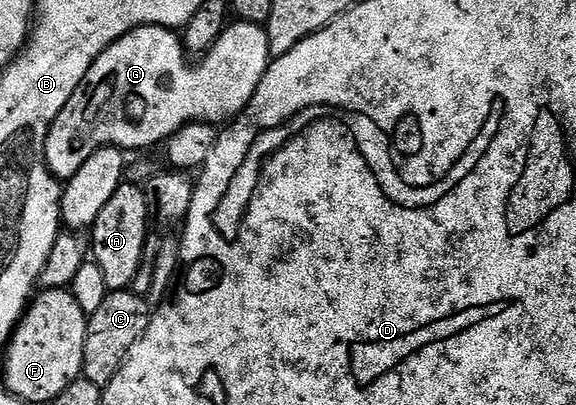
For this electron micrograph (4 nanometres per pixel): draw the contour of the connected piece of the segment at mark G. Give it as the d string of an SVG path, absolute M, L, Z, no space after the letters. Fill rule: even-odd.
M235 21L227 25L215 44L196 62L199 64L195 68L187 67L189 55L184 50L182 38L172 28L138 27L100 53L73 97L69 97L65 109L61 109L51 122L45 141L47 168L56 179L66 181L102 147L118 147L130 152L154 143L166 144L172 135L191 123L226 124L251 104L253 93L257 93L257 85L261 85L261 77L265 77L272 58L266 26L257 23Z

